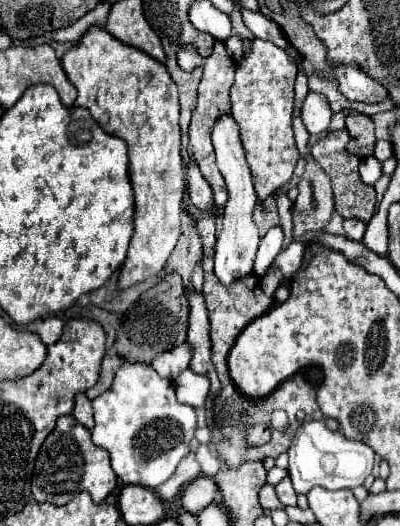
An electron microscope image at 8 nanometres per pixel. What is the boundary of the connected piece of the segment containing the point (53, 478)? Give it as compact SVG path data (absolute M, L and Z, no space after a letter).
M64 416L58 420L54 432L46 438L42 444L34 476L32 476L32 494L38 502L52 502L56 506L68 504L76 494L88 492L96 504L104 502L108 494L116 488L116 474L110 466L108 452L104 448L98 448L88 428L84 428L80 422L76 422L74 416Z

